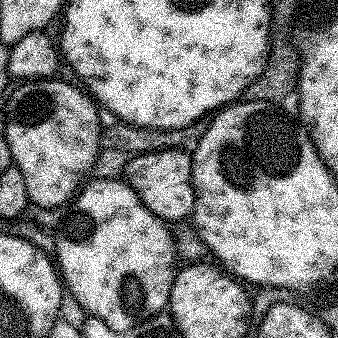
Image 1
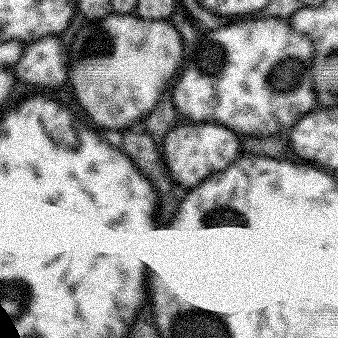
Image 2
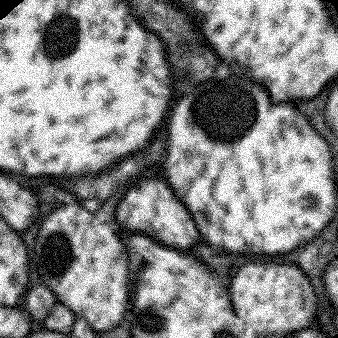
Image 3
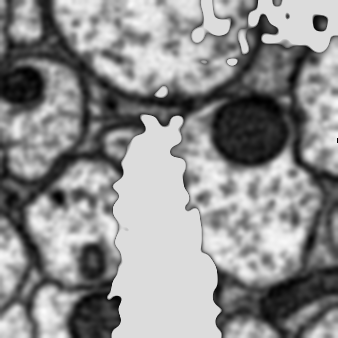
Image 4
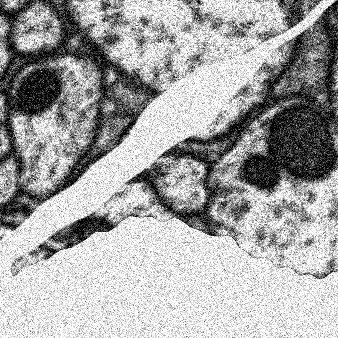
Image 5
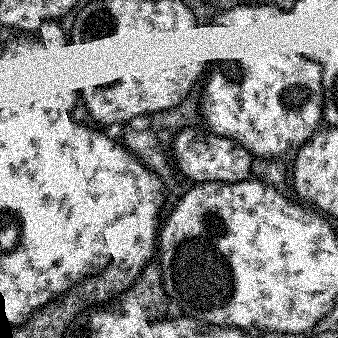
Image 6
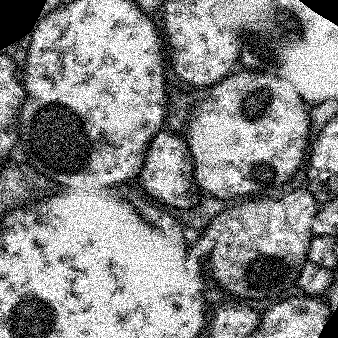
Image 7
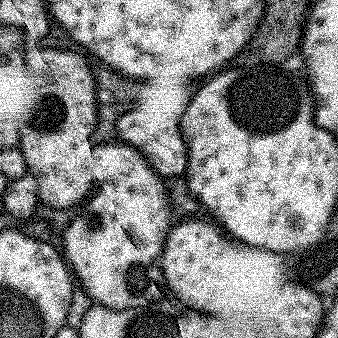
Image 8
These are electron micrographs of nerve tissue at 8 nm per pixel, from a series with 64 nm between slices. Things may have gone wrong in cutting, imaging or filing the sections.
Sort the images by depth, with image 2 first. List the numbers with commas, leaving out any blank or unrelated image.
2, 1, 5, 6, 7, 3, 8, 4

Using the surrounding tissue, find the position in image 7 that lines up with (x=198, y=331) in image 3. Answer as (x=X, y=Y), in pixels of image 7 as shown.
(x=252, y=138)

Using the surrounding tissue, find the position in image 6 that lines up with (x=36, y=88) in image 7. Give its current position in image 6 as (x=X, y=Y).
(x=242, y=314)

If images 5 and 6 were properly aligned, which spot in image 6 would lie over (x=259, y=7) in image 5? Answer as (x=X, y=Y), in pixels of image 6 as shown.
(x=62, y=258)

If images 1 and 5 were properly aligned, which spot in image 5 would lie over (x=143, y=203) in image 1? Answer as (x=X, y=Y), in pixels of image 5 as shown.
(x=161, y=201)

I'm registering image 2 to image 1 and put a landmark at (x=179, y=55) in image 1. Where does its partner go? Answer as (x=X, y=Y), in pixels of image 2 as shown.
(x=69, y=262)

